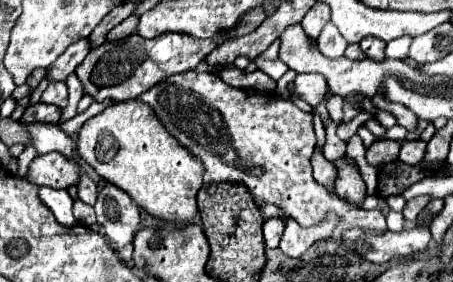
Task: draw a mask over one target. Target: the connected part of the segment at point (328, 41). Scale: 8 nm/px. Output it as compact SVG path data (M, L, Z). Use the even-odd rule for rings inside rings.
M328 21L324 25L324 31L318 37L318 47L320 47L322 55L326 55L330 59L338 59L338 57L344 57L344 51L348 47L348 43L340 35L340 31Z

